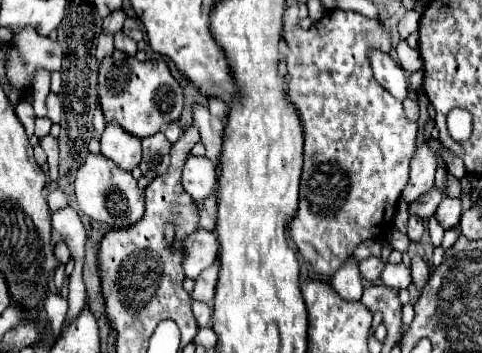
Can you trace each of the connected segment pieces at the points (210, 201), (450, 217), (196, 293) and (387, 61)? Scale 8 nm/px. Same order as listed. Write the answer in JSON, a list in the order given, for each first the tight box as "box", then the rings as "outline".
[{"box":[195,195,217,231],"outline":[[[209,195],[203,201],[195,201],[195,205],[199,209],[199,225],[197,227],[213,231],[213,225],[215,225],[215,203],[217,203],[215,195]]]},{"box":[435,197,461,229],"outline":[[[443,197],[443,201],[437,207],[435,217],[437,217],[437,221],[439,221],[439,225],[443,229],[457,227],[459,219],[461,219],[461,201],[459,199],[451,199],[451,197]]]},{"box":[191,263,219,303],"outline":[[[213,263],[209,269],[205,269],[205,271],[195,279],[195,287],[193,287],[193,291],[191,291],[191,297],[193,297],[195,301],[201,301],[201,303],[211,303],[211,301],[213,301],[217,273],[219,273],[219,267]]]},{"box":[367,47,407,101],"outline":[[[371,47],[367,57],[369,57],[375,79],[387,91],[391,91],[391,95],[395,95],[399,101],[403,101],[407,97],[407,79],[405,79],[405,71],[399,67],[399,63],[375,47]]]}]

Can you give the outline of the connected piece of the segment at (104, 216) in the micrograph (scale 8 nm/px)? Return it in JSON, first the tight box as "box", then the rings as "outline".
{"box":[75,153,145,227],"outline":[[[87,153],[81,161],[75,179],[75,197],[83,215],[107,223],[111,227],[127,227],[129,223],[135,223],[145,211],[145,203],[141,197],[141,189],[137,187],[137,181],[129,181],[129,171],[121,169],[101,153]]]}

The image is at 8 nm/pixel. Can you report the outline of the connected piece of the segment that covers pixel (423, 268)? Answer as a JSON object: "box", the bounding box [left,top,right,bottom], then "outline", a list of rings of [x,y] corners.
{"box":[411,257,431,293],"outline":[[[413,257],[411,275],[413,275],[413,285],[415,285],[415,289],[421,293],[423,287],[427,285],[427,279],[429,279],[429,275],[431,275],[431,269],[429,269],[429,265],[427,265],[421,257]]]}

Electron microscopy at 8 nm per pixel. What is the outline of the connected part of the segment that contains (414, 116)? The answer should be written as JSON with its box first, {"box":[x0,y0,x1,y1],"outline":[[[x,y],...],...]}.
{"box":[403,97,419,121],"outline":[[[407,97],[405,101],[403,101],[403,109],[405,109],[405,117],[407,119],[411,119],[411,121],[419,121],[419,105],[417,105],[417,101],[413,101],[411,97]]]}

